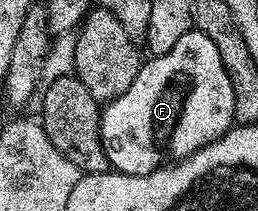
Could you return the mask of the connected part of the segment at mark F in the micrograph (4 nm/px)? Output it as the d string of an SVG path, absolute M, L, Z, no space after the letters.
M197 30L187 32L185 38L180 38L173 50L169 50L169 54L151 56L148 61L148 64L147 61L140 63L137 78L133 78L133 86L129 86L125 94L102 105L99 117L99 137L103 140L108 165L114 171L130 176L144 176L165 164L184 160L209 142L224 136L236 123L229 74L225 74L217 46L213 46L205 34Z

